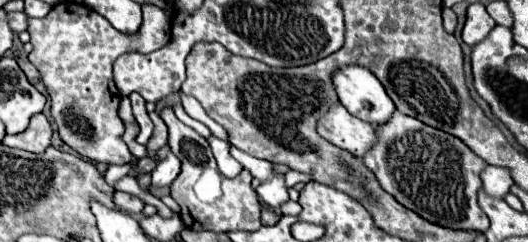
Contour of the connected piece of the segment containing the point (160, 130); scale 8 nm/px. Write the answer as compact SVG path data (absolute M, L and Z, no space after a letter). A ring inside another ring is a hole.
M151 112L151 120L155 124L155 130L147 142L147 148L149 148L149 156L155 156L155 152L167 144L167 126L163 122L163 118L157 114L157 112Z

